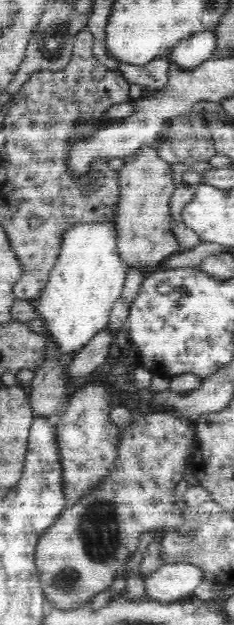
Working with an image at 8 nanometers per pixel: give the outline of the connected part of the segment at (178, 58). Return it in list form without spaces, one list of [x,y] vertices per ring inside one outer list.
[[[205,29],[189,35],[171,49],[167,58],[171,64],[177,64],[182,70],[193,70],[199,63],[205,63],[213,57],[216,49],[216,33]]]

